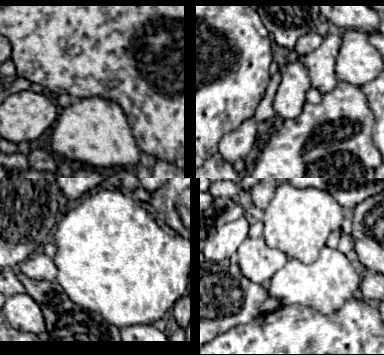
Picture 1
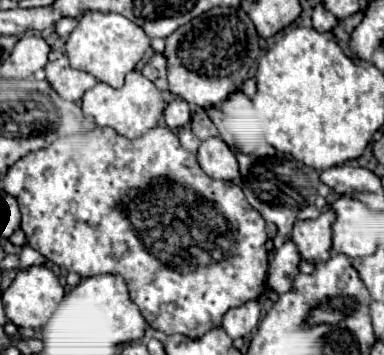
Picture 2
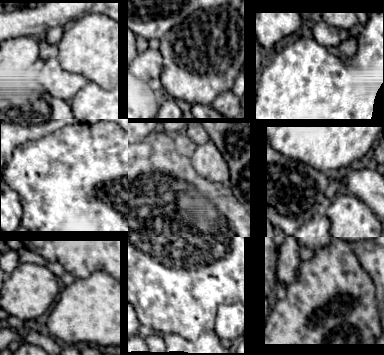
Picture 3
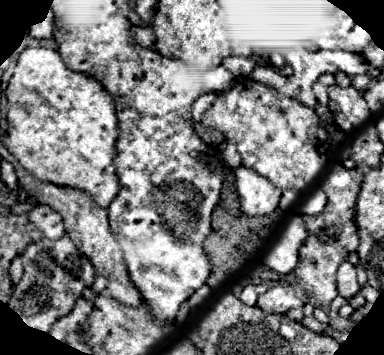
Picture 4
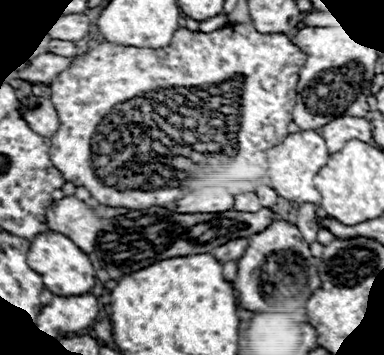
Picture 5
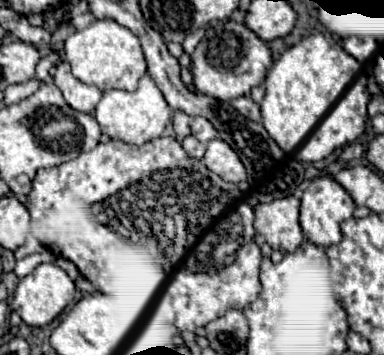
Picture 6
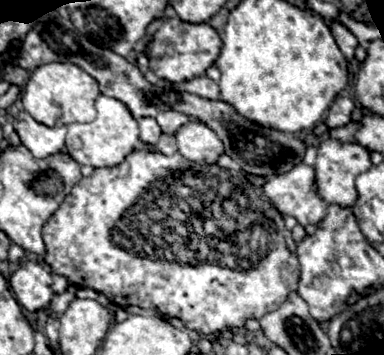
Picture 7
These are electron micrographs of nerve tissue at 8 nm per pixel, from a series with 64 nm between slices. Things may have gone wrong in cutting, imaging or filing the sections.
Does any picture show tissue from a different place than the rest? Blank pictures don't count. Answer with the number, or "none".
4

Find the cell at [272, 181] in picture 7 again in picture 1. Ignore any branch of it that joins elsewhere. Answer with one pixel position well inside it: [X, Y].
[322, 65]

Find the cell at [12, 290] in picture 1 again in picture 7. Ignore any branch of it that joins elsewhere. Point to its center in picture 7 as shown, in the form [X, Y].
[170, 121]

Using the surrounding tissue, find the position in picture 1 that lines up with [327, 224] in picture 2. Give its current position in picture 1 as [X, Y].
[328, 52]

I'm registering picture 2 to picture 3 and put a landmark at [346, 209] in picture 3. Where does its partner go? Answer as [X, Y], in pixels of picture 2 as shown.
[342, 207]

